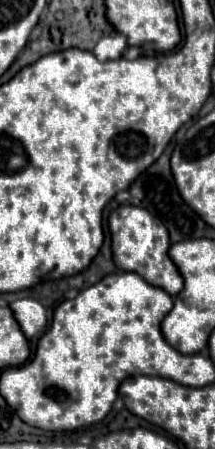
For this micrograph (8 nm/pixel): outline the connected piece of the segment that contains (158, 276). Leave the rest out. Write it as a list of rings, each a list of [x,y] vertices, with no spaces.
[[[120,205],[110,213],[108,227],[112,235],[114,263],[118,269],[134,271],[142,275],[142,279],[146,279],[148,283],[154,283],[156,287],[162,287],[170,295],[178,295],[178,291],[182,291],[182,277],[174,267],[172,259],[168,257],[168,249],[170,249],[168,231],[158,217],[150,215],[150,211],[142,207]]]

